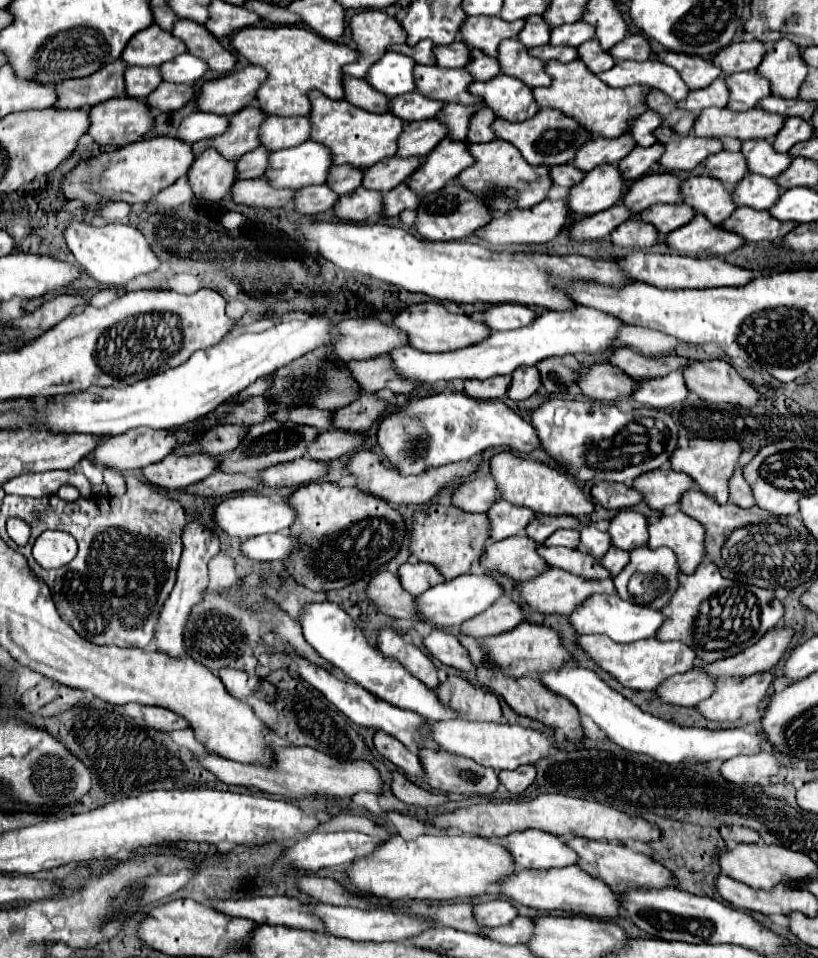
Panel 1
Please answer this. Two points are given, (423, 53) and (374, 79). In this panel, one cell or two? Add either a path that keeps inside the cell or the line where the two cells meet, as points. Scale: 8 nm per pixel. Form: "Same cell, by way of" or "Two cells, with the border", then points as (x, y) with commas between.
Two cells, with the border (389, 50), (398, 53), (403, 53), (404, 55), (409, 55), (412, 59), (414, 59), (414, 61), (417, 64)

